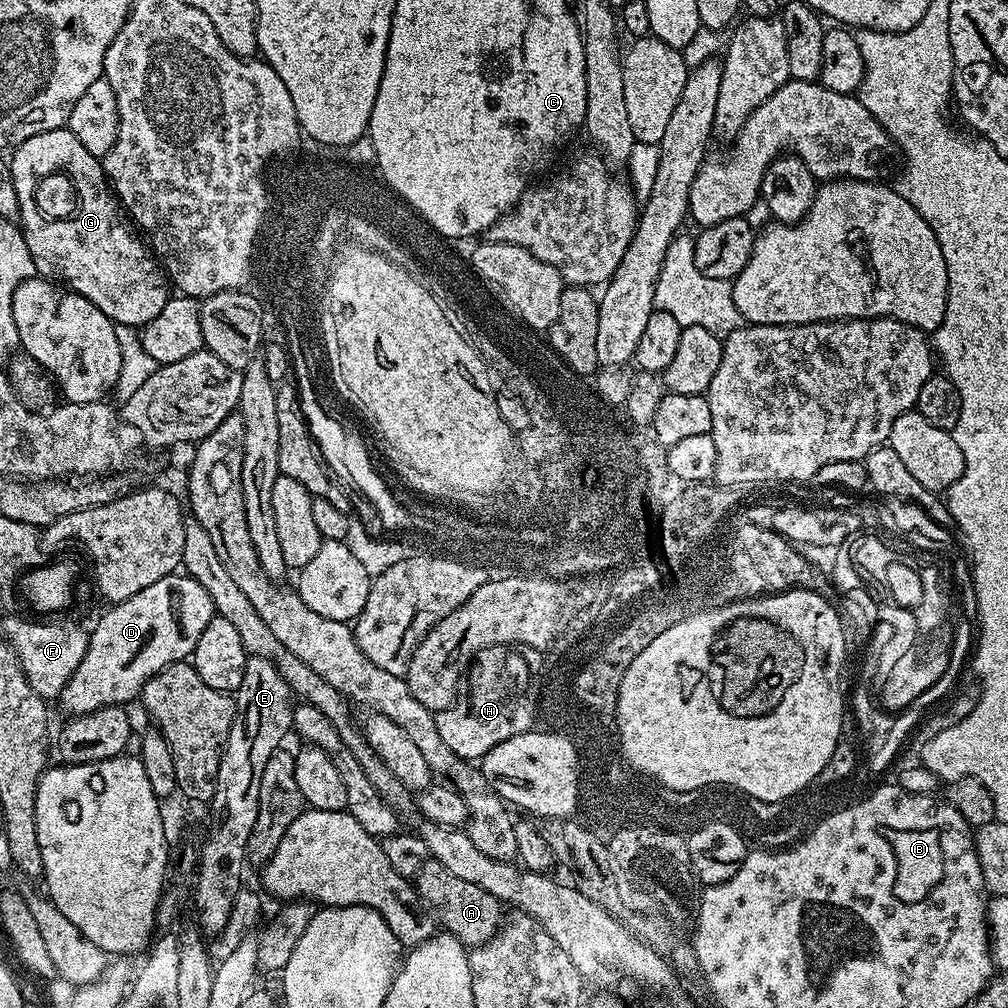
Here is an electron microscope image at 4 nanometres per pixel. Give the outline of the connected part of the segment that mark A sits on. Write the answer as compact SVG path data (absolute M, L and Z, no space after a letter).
M434 859L425 860L414 877L414 887L436 917L439 927L458 937L469 949L485 944L500 928L502 905L494 898L494 894L486 894L486 890L474 886L474 882L466 882L455 874L450 874L446 866Z

